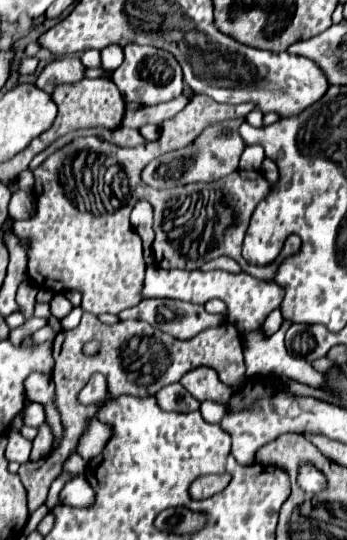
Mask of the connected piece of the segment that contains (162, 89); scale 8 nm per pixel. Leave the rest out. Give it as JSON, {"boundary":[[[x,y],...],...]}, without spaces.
{"boundary":[[[139,44],[125,46],[125,60],[113,72],[113,82],[117,84],[119,92],[123,94],[123,98],[127,102],[133,102],[135,100],[135,102],[141,102],[141,104],[167,102],[167,100],[177,98],[181,94],[181,90],[183,90],[181,66],[173,58],[173,54],[169,54],[169,60],[167,60],[165,54],[161,54],[159,48],[139,46]]]}

